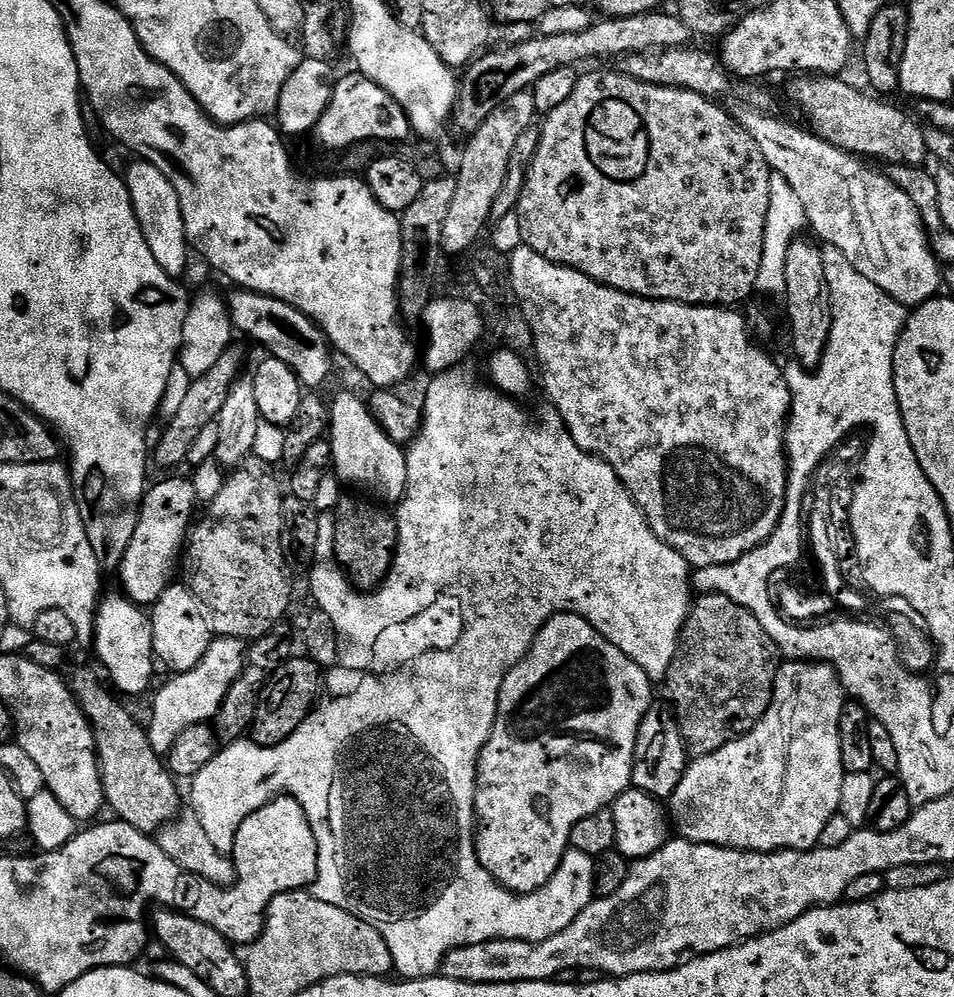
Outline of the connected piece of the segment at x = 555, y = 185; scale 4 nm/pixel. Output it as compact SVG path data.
M619 70L592 72L589 76L586 76L586 74L581 75L578 86L574 86L574 94L570 94L570 99L562 102L562 106L558 106L558 110L549 112L543 117L544 124L542 120L538 150L534 154L532 165L528 168L528 177L520 195L520 205L515 210L518 226L522 230L523 247L542 254L551 264L561 264L567 268L578 270L582 274L589 276L594 282L603 284L605 288L617 288L619 292L628 292L632 296L642 296L645 300L665 300L666 302L678 302L679 304L703 304L705 306L736 306L739 300L746 299L750 294L753 295L756 292L758 270L762 263L763 236L766 230L767 210L770 209L770 178L773 171L766 162L766 158L762 158L762 150L758 150L758 142L754 142L754 138L750 138L750 134L736 120L727 107L719 108L720 106L717 101L709 100L707 96L702 94L694 94L690 90L682 90L681 88L650 86L646 82L638 82L634 78L625 76Z

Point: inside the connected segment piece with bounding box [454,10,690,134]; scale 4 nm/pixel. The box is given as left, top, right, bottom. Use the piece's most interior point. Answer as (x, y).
(492, 77)

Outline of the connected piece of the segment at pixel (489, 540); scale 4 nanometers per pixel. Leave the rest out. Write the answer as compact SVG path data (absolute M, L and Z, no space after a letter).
M462 371L439 373L424 396L420 435L406 448L408 491L403 500L399 501L397 508L400 509L394 512L400 541L396 543L396 557L384 583L371 594L352 587L347 572L336 560L334 527L321 526L318 530L316 559L310 565L312 596L316 599L315 607L330 614L330 622L334 622L340 632L340 659L339 663L327 669L326 687L312 713L304 719L302 726L298 726L298 730L294 730L294 734L290 734L290 738L280 744L265 746L251 738L225 743L215 758L206 762L206 766L202 766L202 770L198 770L198 774L190 780L191 811L202 822L202 830L206 830L210 842L225 854L231 853L236 832L246 817L254 814L254 810L266 806L277 796L286 795L296 799L314 830L318 846L318 874L310 885L312 895L322 902L330 902L330 906L338 906L358 918L368 920L370 926L374 926L374 930L386 938L393 969L397 973L400 971L399 975L405 980L425 980L427 976L437 975L446 954L462 946L487 940L525 940L537 944L546 938L554 938L554 934L562 934L562 930L566 930L566 926L570 926L570 922L574 922L574 918L578 918L578 914L582 914L582 910L586 910L586 906L594 899L594 859L573 848L569 848L545 888L527 894L517 894L503 888L485 870L476 853L476 767L480 761L480 751L494 730L502 682L508 671L518 666L518 662L522 662L524 655L532 649L542 626L559 612L580 616L590 622L590 626L594 626L594 630L598 630L606 642L618 646L622 654L638 662L649 680L664 682L667 681L676 648L680 644L680 631L688 621L694 603L693 569L686 558L678 554L678 550L654 534L643 510L634 502L628 487L621 482L608 461L579 448L555 411L548 410L540 421L532 420L531 414L520 405L523 403L519 399L505 396L491 383L480 385L470 373Z

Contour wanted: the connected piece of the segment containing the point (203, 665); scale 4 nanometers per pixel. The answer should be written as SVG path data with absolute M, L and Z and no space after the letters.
M216 636L212 644L206 650L202 662L185 672L175 673L160 689L155 689L156 697L152 700L152 721L147 721L146 731L150 738L150 746L161 758L167 757L168 752L174 746L174 742L184 730L190 730L190 726L215 721L222 702L229 693L230 686L241 676L246 667L247 645L245 641L230 638L229 636Z

